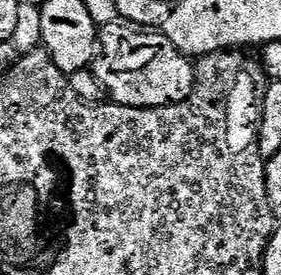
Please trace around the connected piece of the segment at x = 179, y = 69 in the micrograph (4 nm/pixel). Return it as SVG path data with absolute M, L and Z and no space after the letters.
M112 20L102 27L97 34L97 53L93 63L93 71L95 70L95 78L101 85L107 89L107 94L112 103L117 106L170 106L172 102L184 102L195 87L195 68L192 59L186 54L182 54L173 43L163 34L156 32L151 28L140 28L135 24L128 24L123 20Z

